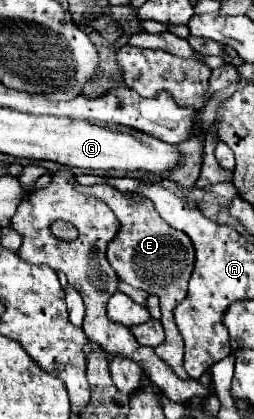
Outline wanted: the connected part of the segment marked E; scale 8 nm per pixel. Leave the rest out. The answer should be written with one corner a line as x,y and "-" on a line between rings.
107,183
83,187
83,189
85,189
85,193
93,193
97,197
101,197
101,201
105,201
113,209
113,213
117,215
117,219
121,223
119,233
107,247
109,263
113,265
119,279
133,287
147,291
149,295
157,295
161,301
161,313
163,313
161,323
165,329
165,341
163,341
163,345
155,347
155,353
179,377
189,377
187,371
183,369
183,337
175,325
173,309
185,299
187,281
193,271
195,249
193,249
191,239
183,231
177,231
169,223
165,223
161,219
161,215
155,211
155,205
137,193
121,193

